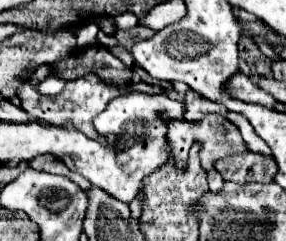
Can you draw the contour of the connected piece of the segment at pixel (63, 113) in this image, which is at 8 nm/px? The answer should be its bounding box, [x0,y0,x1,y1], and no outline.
[18,74,166,144]

